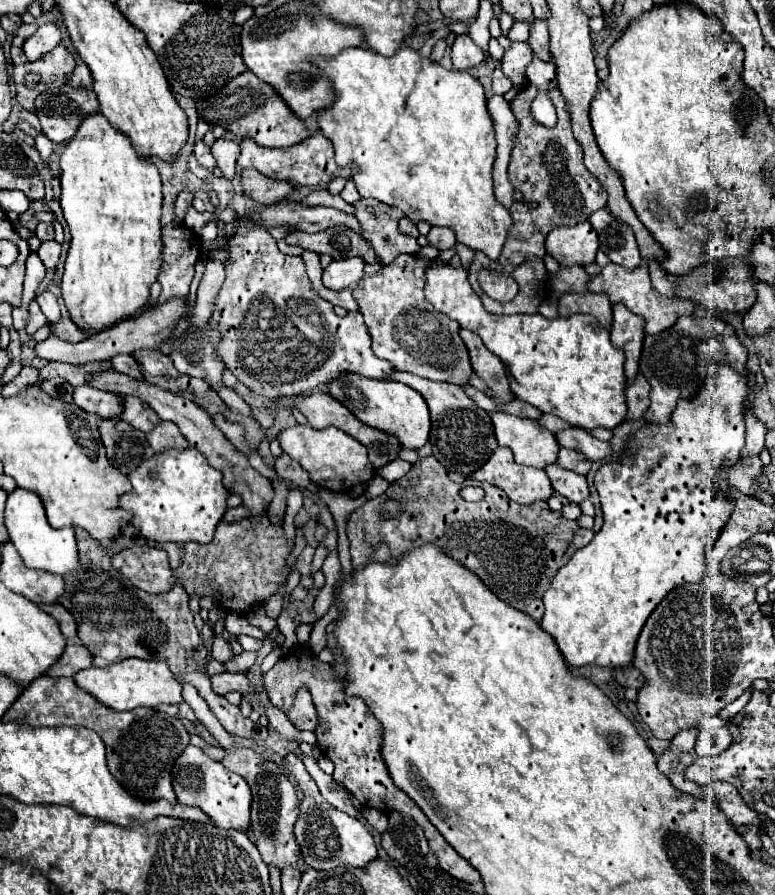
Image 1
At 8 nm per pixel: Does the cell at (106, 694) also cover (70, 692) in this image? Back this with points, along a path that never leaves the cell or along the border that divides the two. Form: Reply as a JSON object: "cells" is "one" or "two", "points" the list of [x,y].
{"cells":"two","points":[[73,677],[79,688],[82,688],[87,694],[94,696],[95,700],[98,700],[103,706],[107,706],[107,708],[122,712],[144,707]]}

